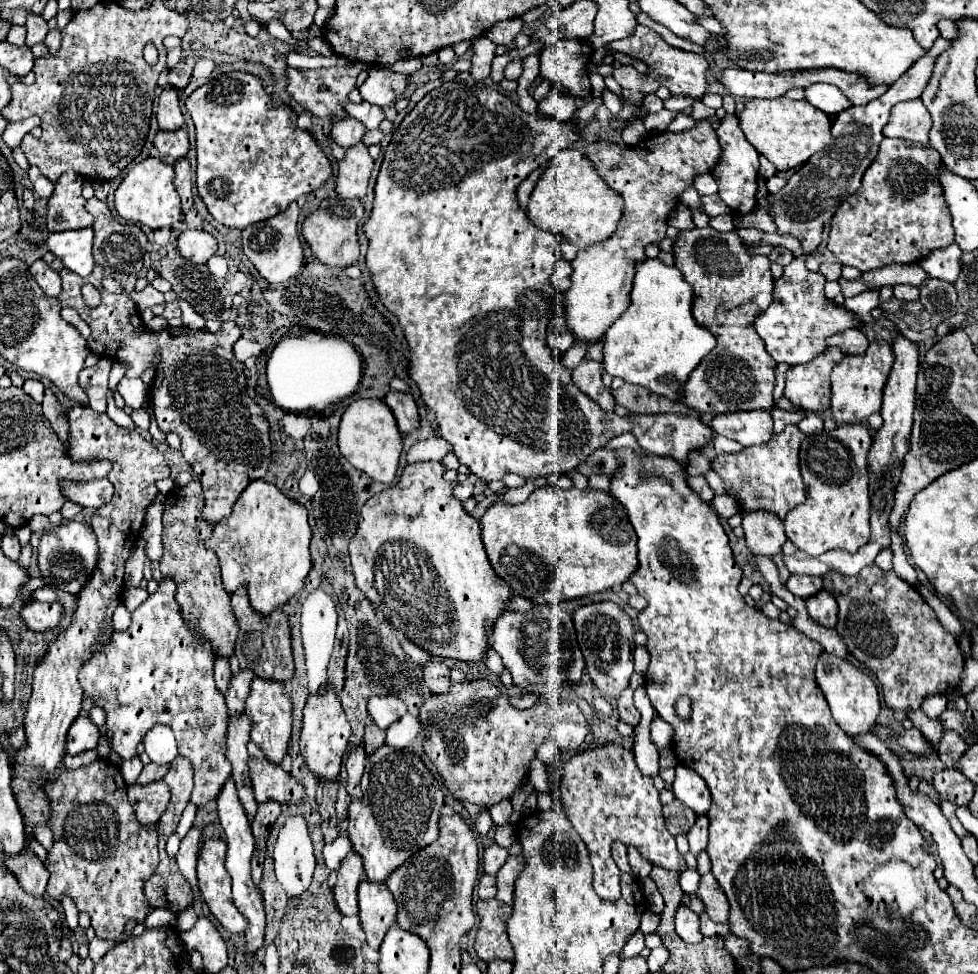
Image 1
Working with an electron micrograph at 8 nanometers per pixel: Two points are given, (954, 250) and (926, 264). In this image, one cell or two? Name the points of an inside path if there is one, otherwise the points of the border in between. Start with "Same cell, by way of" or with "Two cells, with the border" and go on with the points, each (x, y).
Same cell, by way of (940, 257)

